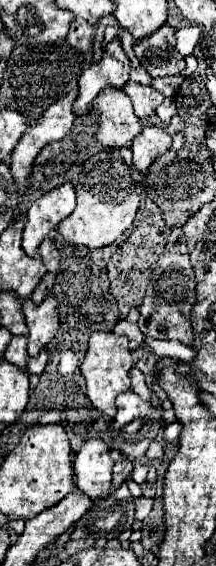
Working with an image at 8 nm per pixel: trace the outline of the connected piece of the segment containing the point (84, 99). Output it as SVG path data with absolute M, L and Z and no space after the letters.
M115 39L107 45L103 51L103 59L99 63L93 63L85 73L79 77L79 95L73 103L75 115L87 115L93 107L95 97L107 89L123 89L123 85L129 81L129 59L119 43Z

